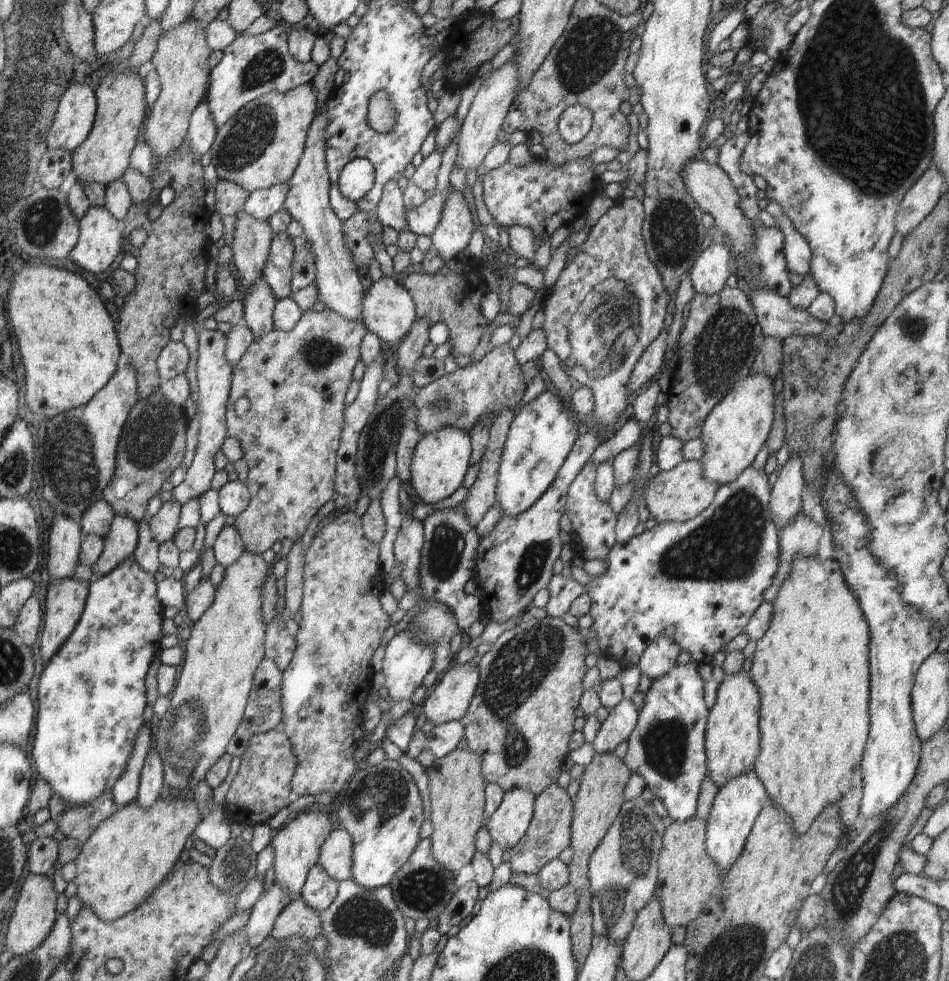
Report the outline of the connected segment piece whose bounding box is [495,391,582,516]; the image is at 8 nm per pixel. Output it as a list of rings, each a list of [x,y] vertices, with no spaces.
[[[550,391],[526,404],[513,418],[503,446],[495,490],[502,514],[516,516],[528,510],[548,490],[582,431],[579,425],[566,402]]]

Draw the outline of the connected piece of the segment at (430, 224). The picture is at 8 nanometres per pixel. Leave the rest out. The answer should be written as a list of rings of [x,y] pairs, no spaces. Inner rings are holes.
[[[459,132],[455,134],[456,137],[443,150],[434,196],[418,208],[405,210],[408,228],[418,236],[420,234],[430,236],[438,226],[446,197],[450,187],[452,187],[450,185],[450,172],[452,172],[452,168],[455,166],[457,157],[458,135]]]

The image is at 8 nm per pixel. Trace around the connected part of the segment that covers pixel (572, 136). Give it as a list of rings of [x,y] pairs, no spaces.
[[[569,106],[559,118],[561,139],[569,145],[579,143],[590,132],[592,123],[593,114],[585,106]]]

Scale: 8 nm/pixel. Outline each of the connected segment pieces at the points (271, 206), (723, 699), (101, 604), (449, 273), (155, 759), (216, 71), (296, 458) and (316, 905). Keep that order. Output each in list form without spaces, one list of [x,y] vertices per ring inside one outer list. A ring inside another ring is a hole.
[[[286,183],[271,186],[269,189],[252,191],[243,210],[256,220],[268,220],[283,207],[288,191],[289,186]]]
[[[742,670],[736,674],[725,674],[705,726],[707,772],[718,788],[728,782],[728,779],[753,768],[760,750],[759,710],[758,687],[748,673]]]
[[[133,556],[128,557],[108,574],[91,580],[80,620],[41,674],[32,758],[38,774],[53,788],[54,795],[71,805],[85,805],[104,790],[111,790],[126,768],[136,733],[145,724],[145,678],[150,664],[162,650],[163,620],[164,608],[157,597],[154,575],[144,570]]]
[[[464,256],[444,261],[444,266],[436,274],[413,272],[404,278],[403,287],[413,298],[417,316],[428,319],[431,326],[444,322],[448,327],[448,341],[454,356],[471,355],[489,324],[479,305],[489,286],[479,271],[477,262]]]
[[[152,747],[146,755],[137,792],[137,801],[145,808],[151,807],[162,792],[164,784],[163,762],[159,752]]]
[[[280,22],[261,34],[240,33],[223,50],[222,59],[209,72],[210,85],[207,86],[206,99],[217,130],[238,113],[240,108],[263,94],[270,91],[285,93],[304,83],[312,82],[319,66],[312,60],[302,63],[292,56],[287,45],[288,37],[289,34]]]
[[[326,308],[321,312],[303,311],[302,318],[296,323],[296,326],[289,331],[272,329],[259,337],[253,337],[252,344],[245,350],[244,356],[235,364],[231,378],[231,387],[229,399],[227,402],[225,421],[227,428],[227,437],[235,438],[242,447],[243,457],[248,464],[248,477],[244,484],[249,488],[251,496],[247,509],[238,514],[234,526],[237,533],[242,537],[245,550],[252,554],[261,555],[266,552],[276,540],[290,538],[293,541],[300,541],[312,517],[329,500],[335,499],[337,490],[335,489],[336,461],[339,440],[341,437],[341,428],[344,422],[344,397],[350,382],[352,382],[352,371],[356,362],[361,359],[360,345],[367,328],[362,321],[351,321],[345,319],[341,314]],[[238,398],[248,398],[250,408],[243,416],[236,415],[234,405]]]
[[[318,862],[309,870],[301,897],[316,912],[326,910],[336,898],[339,881],[330,878]]]

